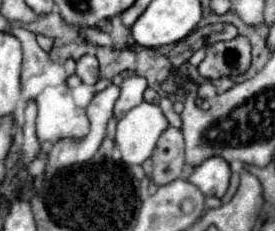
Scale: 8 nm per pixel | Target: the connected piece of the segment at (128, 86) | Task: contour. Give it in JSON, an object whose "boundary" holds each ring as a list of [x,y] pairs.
{"boundary":[[[138,75],[124,77],[120,81],[120,97],[118,97],[116,107],[114,107],[114,117],[120,119],[120,117],[124,117],[124,113],[128,113],[128,109],[140,105],[144,89],[146,89],[144,77],[138,77]]]}

